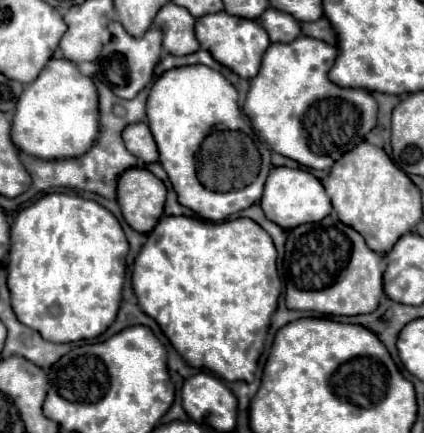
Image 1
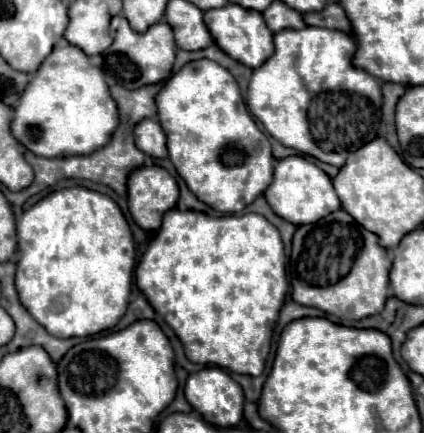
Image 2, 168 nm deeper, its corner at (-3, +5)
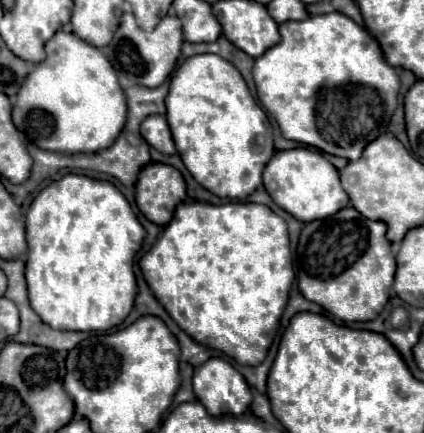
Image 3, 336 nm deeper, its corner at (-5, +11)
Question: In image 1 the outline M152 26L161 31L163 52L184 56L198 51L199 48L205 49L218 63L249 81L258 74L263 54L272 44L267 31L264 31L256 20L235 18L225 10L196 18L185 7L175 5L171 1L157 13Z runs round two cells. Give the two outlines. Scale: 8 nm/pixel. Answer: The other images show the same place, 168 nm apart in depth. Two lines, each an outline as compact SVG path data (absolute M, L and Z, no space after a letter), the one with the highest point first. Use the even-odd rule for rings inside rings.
M169 1L161 8L152 26L159 28L162 34L162 50L170 55L190 55L198 51L200 44L194 33L193 17L185 7Z
M225 10L196 18L194 33L201 49L209 51L218 63L249 81L258 74L263 54L272 44L267 31L264 31L256 20L235 18L234 15L228 15Z

